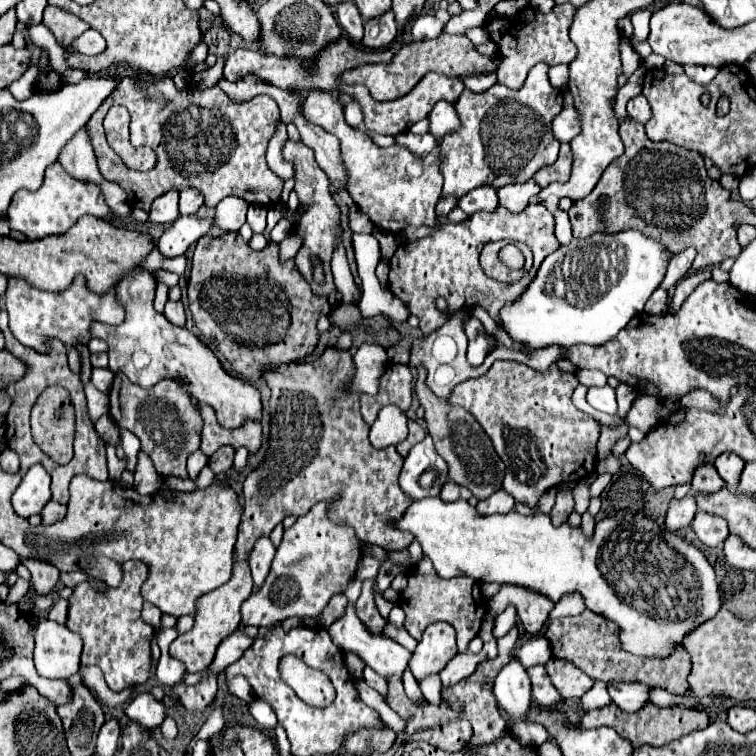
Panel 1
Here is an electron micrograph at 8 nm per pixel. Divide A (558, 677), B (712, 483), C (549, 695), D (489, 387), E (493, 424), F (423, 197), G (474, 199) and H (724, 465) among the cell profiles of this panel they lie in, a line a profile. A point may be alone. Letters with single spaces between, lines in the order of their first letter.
A
B
C
D E
F
G
H

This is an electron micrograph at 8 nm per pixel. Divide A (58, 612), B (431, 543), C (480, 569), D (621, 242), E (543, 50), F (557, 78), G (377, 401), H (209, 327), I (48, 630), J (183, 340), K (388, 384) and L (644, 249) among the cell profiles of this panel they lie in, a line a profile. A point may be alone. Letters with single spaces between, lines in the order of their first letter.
A
B C
D L
E
F
G K
H
I
J

